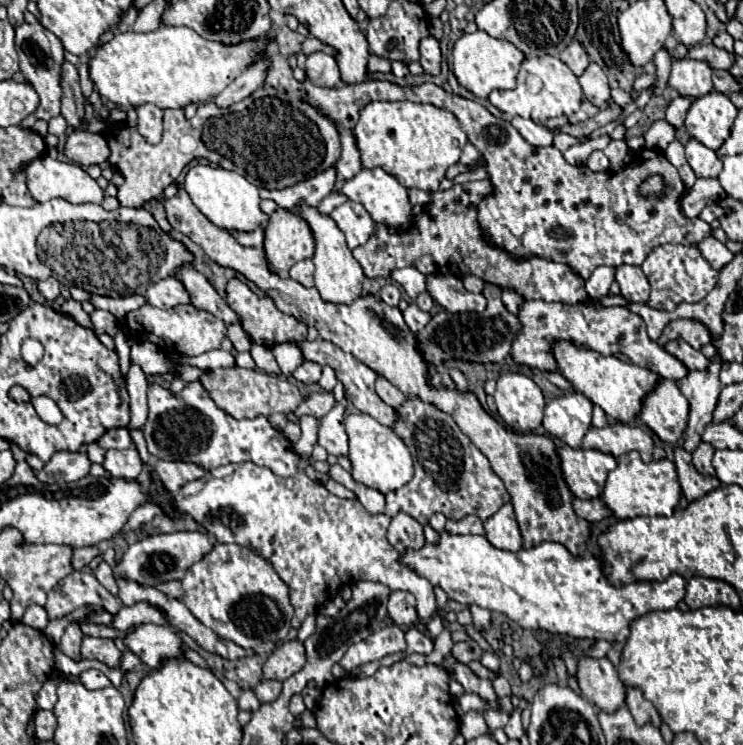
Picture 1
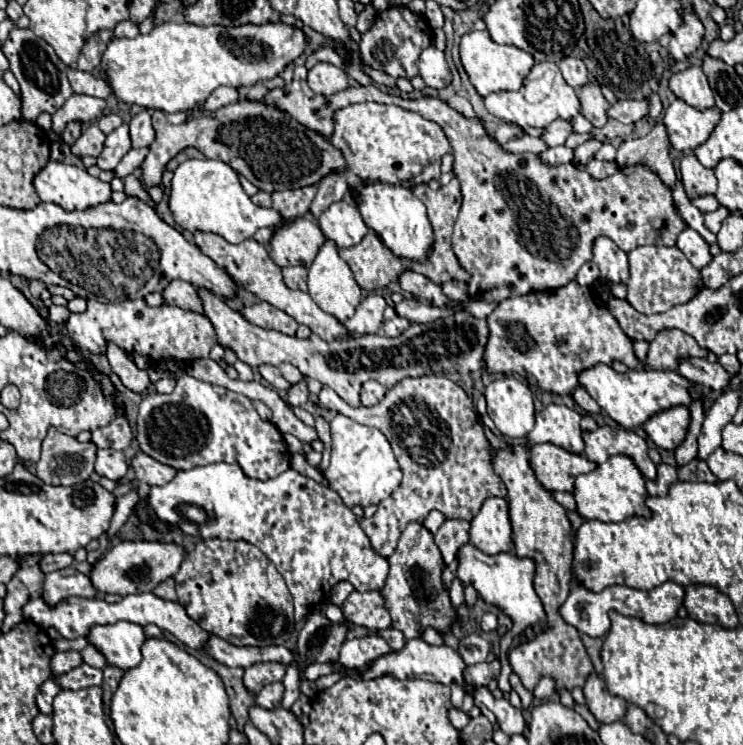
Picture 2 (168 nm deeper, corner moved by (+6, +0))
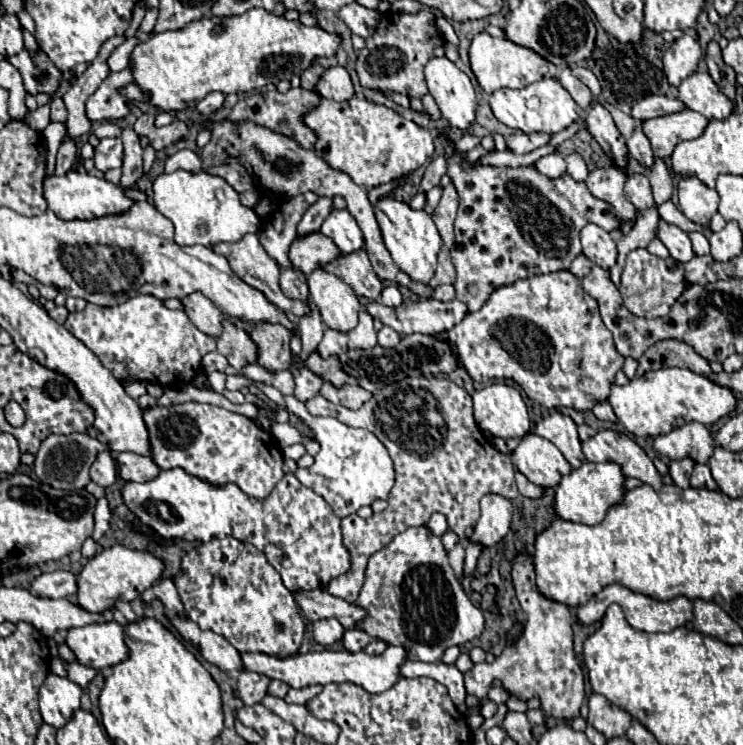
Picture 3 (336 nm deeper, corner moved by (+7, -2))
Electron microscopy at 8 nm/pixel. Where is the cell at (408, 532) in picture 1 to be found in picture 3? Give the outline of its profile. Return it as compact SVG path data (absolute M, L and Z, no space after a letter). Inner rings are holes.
M408 527L406 531L396 535L384 549L370 557L366 581L356 599L356 605L368 611L368 617L360 623L360 629L376 639L382 639L388 645L402 645L410 661L440 661L444 649L468 643L484 631L484 617L480 609L476 609L462 591L458 579L452 573L452 567L448 565L448 555L442 547L440 537L430 533L428 527Z

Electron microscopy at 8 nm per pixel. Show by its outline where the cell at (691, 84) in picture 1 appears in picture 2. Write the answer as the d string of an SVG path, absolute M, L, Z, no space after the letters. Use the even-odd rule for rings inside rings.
M693 65L685 71L671 75L669 87L679 99L683 99L687 105L691 105L699 111L715 107L713 91L711 91L707 77L705 77L705 73L701 71L699 65Z

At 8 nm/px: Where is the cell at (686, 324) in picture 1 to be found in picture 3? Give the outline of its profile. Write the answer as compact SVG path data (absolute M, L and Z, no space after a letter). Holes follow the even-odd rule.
M664 339L654 343L640 359L635 377L641 377L646 371L662 369L662 367L682 367L690 369L700 375L710 375L710 365L708 361L698 355L688 343L682 343L678 339Z

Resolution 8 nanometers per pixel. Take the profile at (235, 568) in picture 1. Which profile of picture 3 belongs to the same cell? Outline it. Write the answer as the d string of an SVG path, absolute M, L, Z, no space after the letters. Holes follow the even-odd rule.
M234 537L202 543L182 557L182 567L174 577L174 585L184 603L184 613L196 621L200 629L222 635L240 653L258 651L286 657L296 653L302 643L304 621L294 595L284 587L266 555L250 543Z

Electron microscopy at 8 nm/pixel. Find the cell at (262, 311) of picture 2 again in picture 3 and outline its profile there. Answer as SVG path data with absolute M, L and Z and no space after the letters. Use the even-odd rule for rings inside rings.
M256 323L252 339L260 349L258 363L270 371L290 367L290 339L292 331L280 323Z

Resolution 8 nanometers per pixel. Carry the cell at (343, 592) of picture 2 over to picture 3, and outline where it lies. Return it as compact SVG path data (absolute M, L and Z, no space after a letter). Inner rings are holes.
M406 377L376 391L358 411L334 405L320 395L306 401L306 407L310 415L336 417L350 427L372 431L390 451L396 469L396 485L392 487L388 507L382 513L374 513L370 519L360 519L358 515L342 519L344 545L352 555L352 567L346 575L330 581L328 593L334 597L356 601L370 555L386 547L404 529L426 525L432 513L442 513L448 519L450 529L460 539L468 539L478 521L478 503L484 495L496 493L506 499L518 497L510 457L500 453L492 441L478 431L472 397L464 387L458 387L452 381L438 377Z

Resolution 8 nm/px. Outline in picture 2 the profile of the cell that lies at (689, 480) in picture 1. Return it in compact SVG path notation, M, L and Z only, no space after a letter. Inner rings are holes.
M693 459L691 463L683 465L683 467L677 467L679 471L679 479L681 481L707 481L707 483L715 483L717 477L709 471L707 463L701 461L701 459Z

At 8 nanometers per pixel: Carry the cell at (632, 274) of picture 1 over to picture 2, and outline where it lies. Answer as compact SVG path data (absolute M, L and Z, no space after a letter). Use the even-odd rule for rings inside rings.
M601 235L593 241L593 263L609 283L627 283L627 253L609 237Z

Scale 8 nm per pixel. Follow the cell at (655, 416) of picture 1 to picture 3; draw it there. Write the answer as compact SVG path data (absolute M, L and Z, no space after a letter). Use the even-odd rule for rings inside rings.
M688 421L670 433L654 437L654 449L668 459L692 457L696 463L708 463L714 441L702 423Z

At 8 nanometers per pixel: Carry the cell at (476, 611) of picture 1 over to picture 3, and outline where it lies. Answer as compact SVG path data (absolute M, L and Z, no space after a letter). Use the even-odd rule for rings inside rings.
M466 545L466 563L464 563L464 575L470 577L476 569L476 563L478 563L478 557L480 557L480 545Z

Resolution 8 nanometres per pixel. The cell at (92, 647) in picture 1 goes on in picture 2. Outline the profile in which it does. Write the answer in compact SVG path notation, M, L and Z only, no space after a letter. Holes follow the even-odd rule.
M65 651L65 653L55 653L51 659L51 673L53 677L59 677L63 673L69 673L71 669L79 667L83 663L81 653L77 651Z

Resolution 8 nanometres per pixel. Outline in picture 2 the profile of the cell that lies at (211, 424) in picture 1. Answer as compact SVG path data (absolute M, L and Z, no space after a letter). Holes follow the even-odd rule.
M188 374L176 380L179 395L149 393L139 405L137 433L139 447L149 457L175 469L193 469L211 463L237 463L251 479L267 481L289 469L289 451L271 421L263 421L245 395L203 383Z

